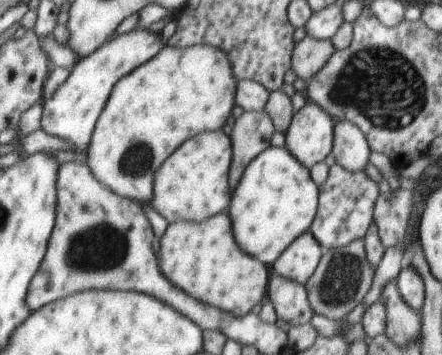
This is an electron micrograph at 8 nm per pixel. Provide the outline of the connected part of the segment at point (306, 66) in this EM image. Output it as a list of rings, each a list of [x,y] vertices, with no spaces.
[[[304,36],[296,42],[292,52],[292,72],[302,81],[311,78],[332,55],[334,47],[330,40],[314,39]]]

